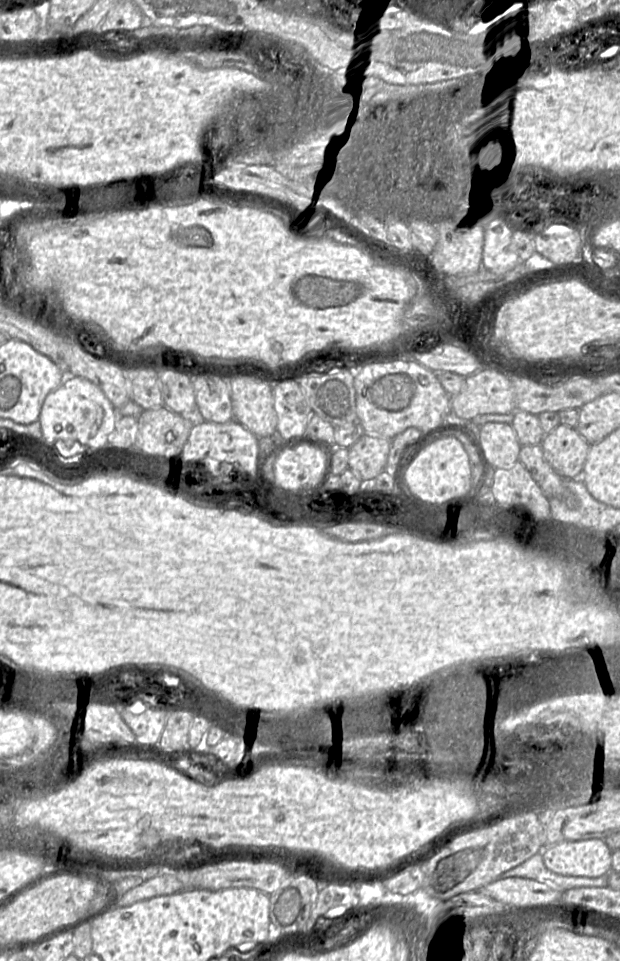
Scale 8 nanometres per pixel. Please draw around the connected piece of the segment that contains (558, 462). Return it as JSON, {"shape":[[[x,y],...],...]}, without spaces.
{"shape":[[[559,424],[545,434],[541,447],[545,461],[563,478],[578,478],[591,445],[575,427]]]}

